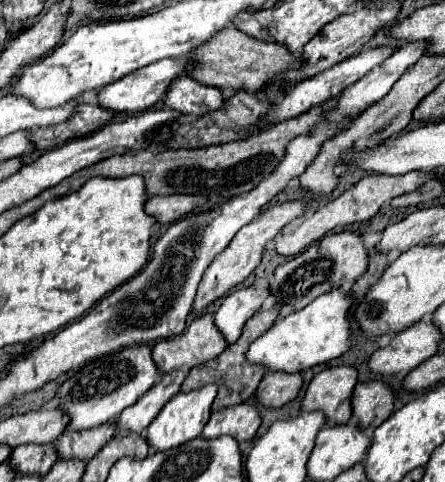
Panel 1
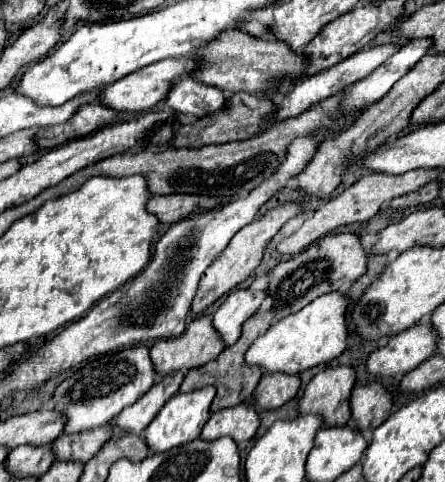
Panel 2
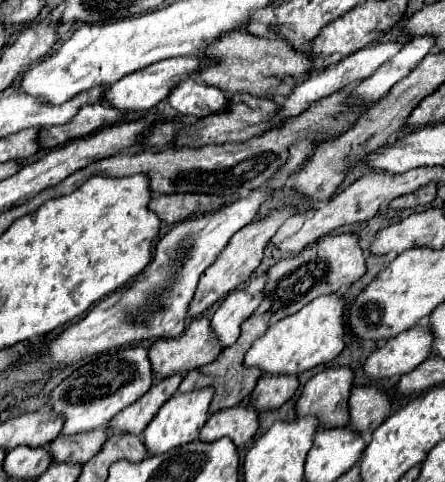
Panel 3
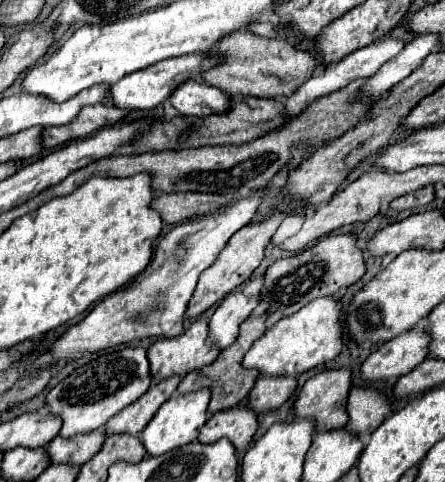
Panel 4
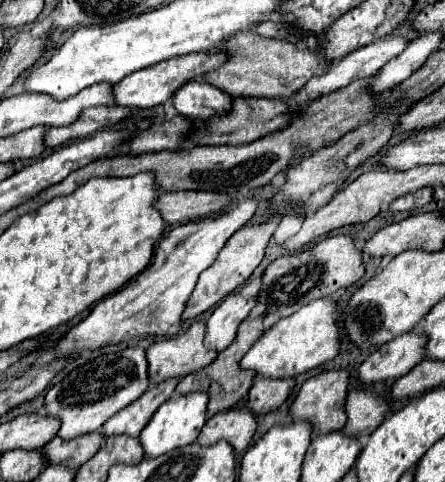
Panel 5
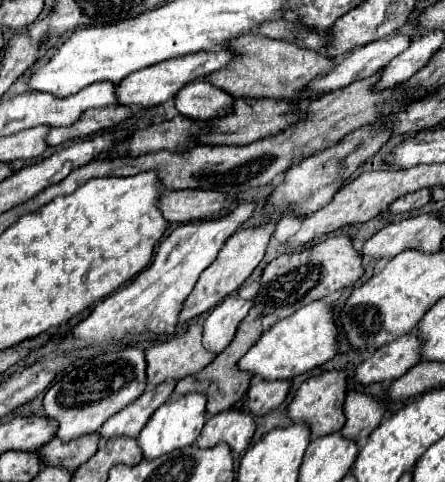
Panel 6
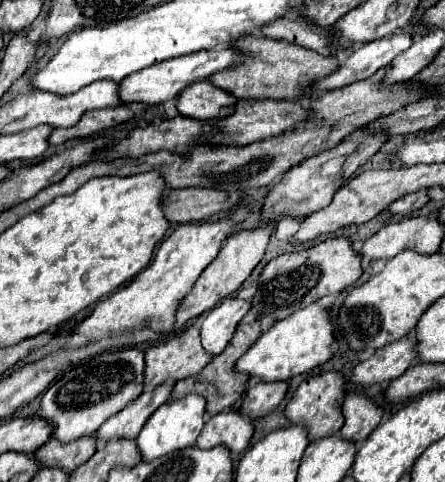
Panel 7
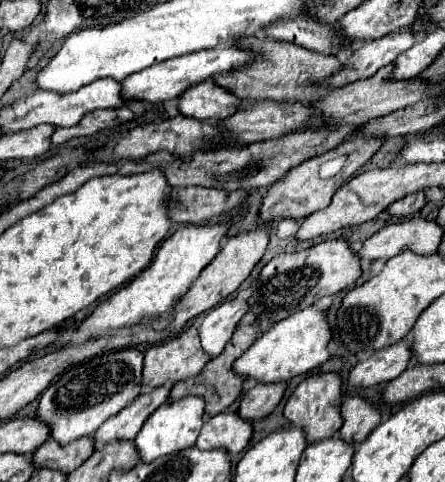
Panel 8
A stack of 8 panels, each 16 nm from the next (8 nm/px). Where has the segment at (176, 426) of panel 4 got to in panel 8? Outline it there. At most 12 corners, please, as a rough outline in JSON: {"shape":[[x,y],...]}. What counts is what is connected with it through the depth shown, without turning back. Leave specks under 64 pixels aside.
{"shape":[[198,396],[162,404],[134,438],[140,462],[196,444]]}

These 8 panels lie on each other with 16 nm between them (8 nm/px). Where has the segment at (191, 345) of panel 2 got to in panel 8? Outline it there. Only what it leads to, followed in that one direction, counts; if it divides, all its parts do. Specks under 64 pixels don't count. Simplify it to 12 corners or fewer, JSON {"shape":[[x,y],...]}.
{"shape":[[194,326],[144,354],[142,392],[194,378],[210,358]]}

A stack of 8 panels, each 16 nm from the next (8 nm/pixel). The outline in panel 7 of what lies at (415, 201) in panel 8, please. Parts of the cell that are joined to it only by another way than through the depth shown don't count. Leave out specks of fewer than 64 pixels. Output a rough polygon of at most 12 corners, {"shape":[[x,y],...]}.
{"shape":[[426,192],[408,194],[393,202],[392,214],[412,214],[426,204]]}

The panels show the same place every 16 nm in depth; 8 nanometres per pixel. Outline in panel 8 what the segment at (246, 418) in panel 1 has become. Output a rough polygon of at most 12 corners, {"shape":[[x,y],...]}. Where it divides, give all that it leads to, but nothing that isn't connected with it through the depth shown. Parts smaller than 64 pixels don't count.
{"shape":[[236,412],[208,418],[196,440],[198,450],[242,452],[252,424]]}

